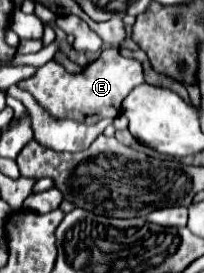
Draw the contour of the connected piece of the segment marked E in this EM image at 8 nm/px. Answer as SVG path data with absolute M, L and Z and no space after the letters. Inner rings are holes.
M103 49L97 61L85 67L85 73L67 73L59 63L49 61L37 69L37 73L18 83L19 87L30 91L53 117L67 117L85 123L97 123L105 117L117 117L121 109L121 101L129 95L129 91L143 81L143 69L137 59L125 59L119 55L119 49Z

